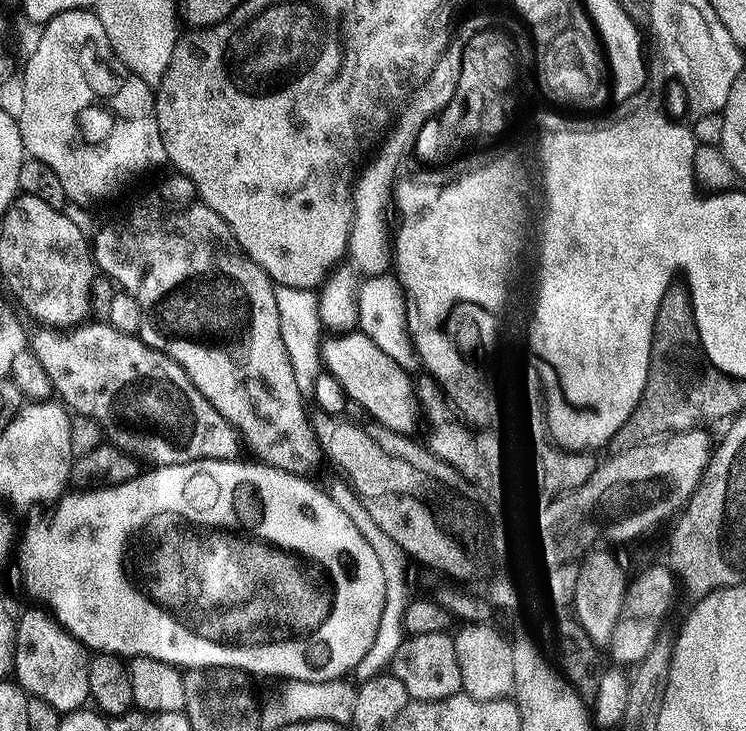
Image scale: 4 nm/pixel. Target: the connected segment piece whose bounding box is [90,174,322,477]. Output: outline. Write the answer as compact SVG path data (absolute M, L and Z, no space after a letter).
M171 174L132 213L128 216L125 224L116 224L113 228L104 228L97 234L96 240L91 241L90 251L95 267L103 275L111 278L117 285L120 284L125 293L139 304L140 326L138 335L146 346L150 346L159 352L165 352L171 360L182 368L184 373L190 378L190 382L218 410L218 414L226 420L233 431L242 441L243 447L253 452L255 459L261 464L267 464L270 468L277 468L283 472L289 472L295 476L307 477L308 471L322 460L320 444L316 441L316 432L310 425L309 415L300 406L298 399L298 384L295 382L294 370L291 369L290 358L287 356L286 348L282 344L282 337L279 330L277 308L275 306L274 285L268 279L267 272L262 271L258 265L248 256L244 255L239 242L232 236L232 231L206 206L200 201L200 195L196 192L196 187L190 178L179 174Z

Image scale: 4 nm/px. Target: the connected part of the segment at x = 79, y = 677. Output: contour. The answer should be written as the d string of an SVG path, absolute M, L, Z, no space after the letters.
M47 607L28 608L15 621L16 642L12 649L15 683L29 697L50 702L54 710L73 712L89 703L88 662L86 649L60 625Z

